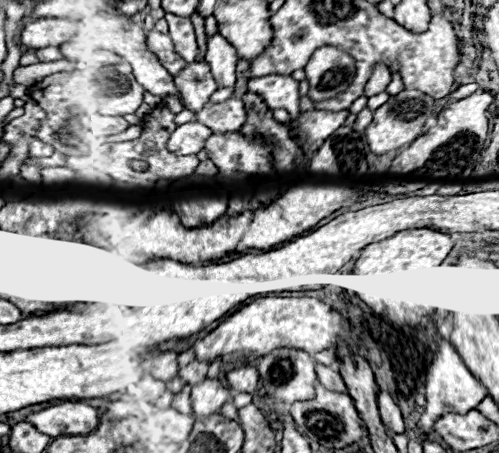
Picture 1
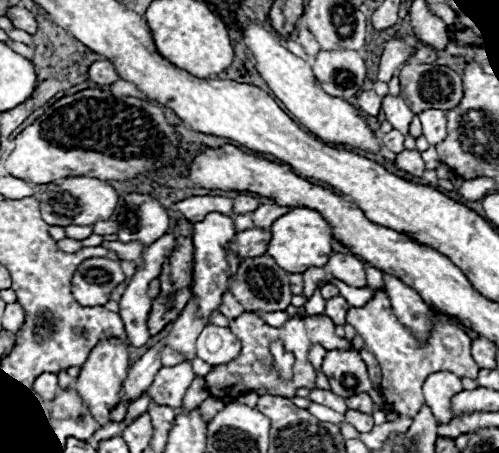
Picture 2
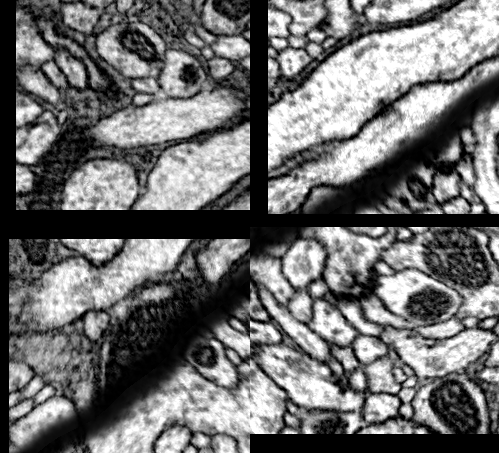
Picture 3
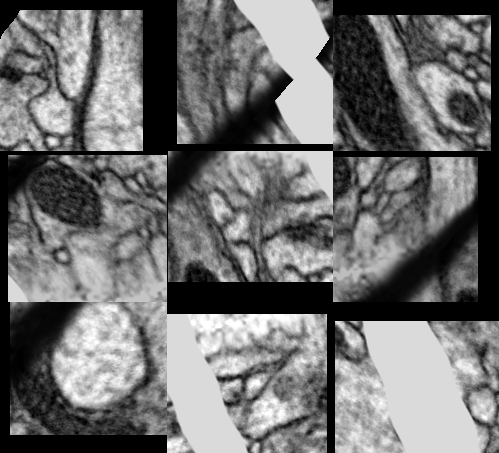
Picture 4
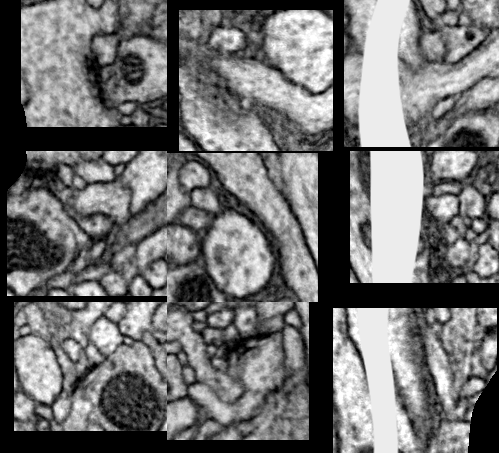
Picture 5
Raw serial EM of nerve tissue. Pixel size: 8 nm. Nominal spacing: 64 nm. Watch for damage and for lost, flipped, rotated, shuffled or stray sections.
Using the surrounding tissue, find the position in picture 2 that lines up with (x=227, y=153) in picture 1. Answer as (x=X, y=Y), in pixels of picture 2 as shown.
(x=207, y=304)

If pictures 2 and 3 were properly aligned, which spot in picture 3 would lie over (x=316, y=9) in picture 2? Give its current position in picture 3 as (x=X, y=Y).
(x=113, y=57)

